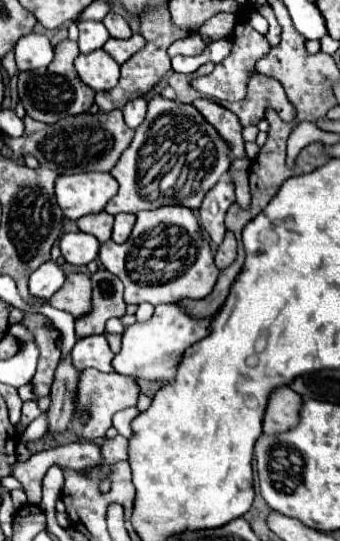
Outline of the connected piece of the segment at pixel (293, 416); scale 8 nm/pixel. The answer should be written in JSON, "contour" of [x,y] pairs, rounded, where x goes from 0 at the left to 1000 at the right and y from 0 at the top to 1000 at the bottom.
{"contour":[[[815,715],[785,741],[785,760],[774,767],[774,797],[779,800],[821,800],[862,793],[879,778],[879,749],[885,730],[856,723],[850,715]]]}

